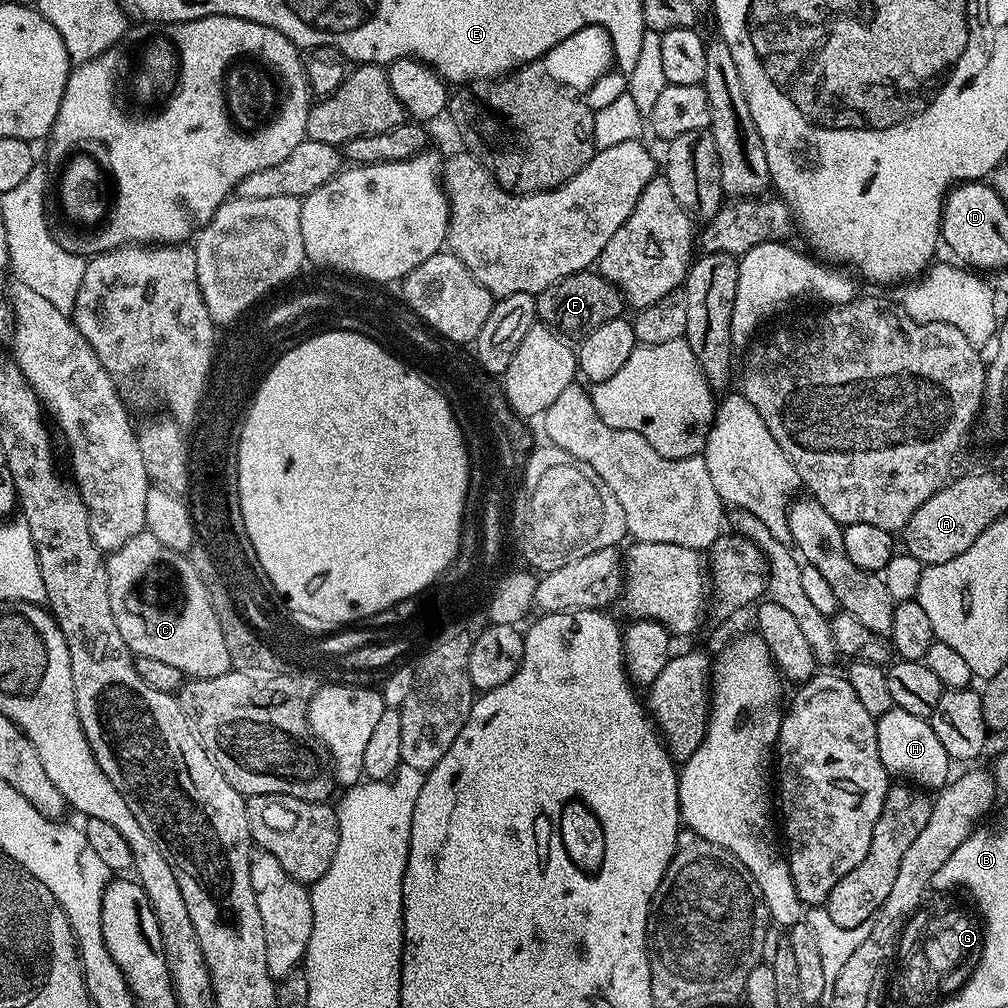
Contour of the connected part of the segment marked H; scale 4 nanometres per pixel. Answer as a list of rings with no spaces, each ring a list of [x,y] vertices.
[[[894,706],[877,719],[876,733],[878,754],[889,775],[902,776],[910,779],[907,780],[910,782],[918,780],[917,785],[926,790],[939,790],[949,783],[952,761],[925,717],[909,714],[906,710]]]

